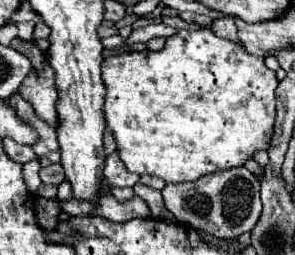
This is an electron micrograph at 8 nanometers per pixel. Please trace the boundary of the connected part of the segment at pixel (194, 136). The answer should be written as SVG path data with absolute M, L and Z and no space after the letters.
M200 28L198 32L188 32L188 30L178 30L174 36L166 38L166 46L158 52L126 52L120 56L110 56L102 62L102 80L106 84L106 102L104 102L104 118L106 126L112 130L112 136L116 140L116 152L124 166L130 172L136 174L150 174L162 178L166 184L180 184L180 182L190 182L196 180L204 174L216 172L216 170L226 170L232 166L242 166L256 150L268 150L268 138L274 128L274 114L276 114L276 74L266 68L262 58L252 58L250 54L244 54L240 50L240 44L216 36L210 28Z

